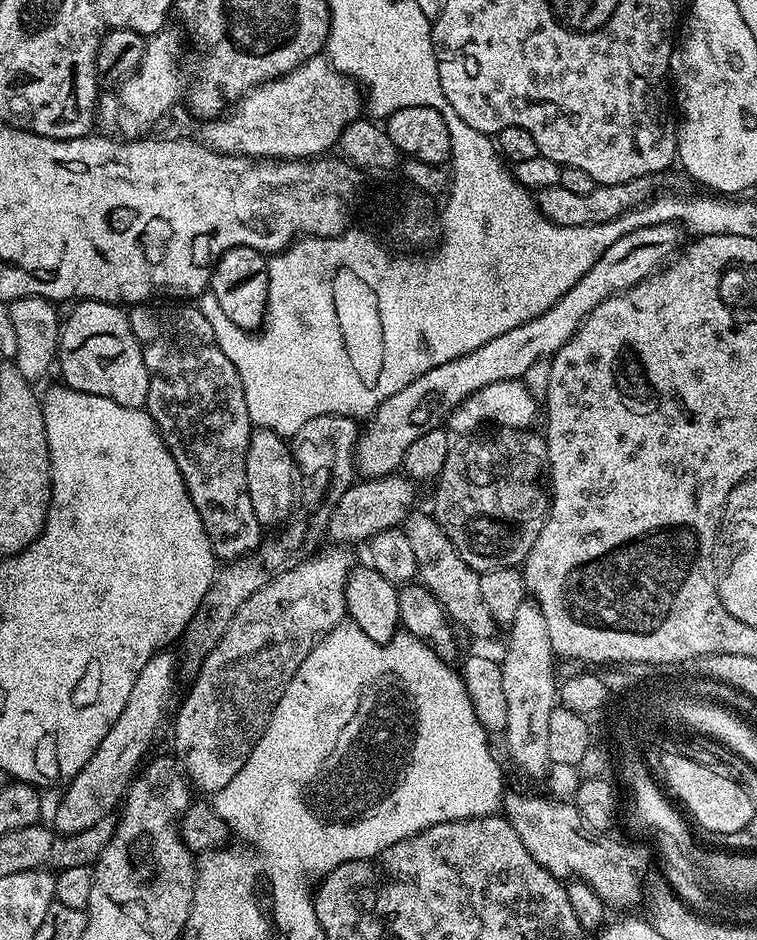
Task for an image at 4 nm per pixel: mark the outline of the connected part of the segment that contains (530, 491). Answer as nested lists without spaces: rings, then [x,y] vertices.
[[[496,430],[493,436],[484,436],[481,440],[472,440],[476,438],[460,438],[460,440],[449,447],[446,454],[446,466],[442,470],[442,474],[435,481],[436,501],[433,502],[431,511],[436,517],[438,526],[442,526],[442,530],[446,534],[446,538],[450,538],[450,542],[454,542],[454,546],[458,550],[458,554],[466,562],[466,566],[470,566],[475,572],[489,572],[490,570],[498,570],[499,568],[515,568],[523,565],[524,559],[530,554],[530,550],[534,546],[534,542],[538,538],[538,534],[544,525],[544,519],[548,517],[550,507],[550,492],[546,487],[546,461],[548,458],[548,444],[545,442],[543,435],[537,434],[532,430]]]

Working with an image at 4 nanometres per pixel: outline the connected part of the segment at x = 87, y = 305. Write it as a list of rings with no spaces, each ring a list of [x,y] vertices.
[[[80,300],[76,306],[77,308],[66,316],[60,330],[58,372],[60,368],[61,374],[64,375],[63,383],[79,392],[110,398],[110,402],[118,402],[118,406],[144,408],[148,402],[148,371],[144,365],[140,343],[128,321],[127,311],[115,304],[97,300]]]

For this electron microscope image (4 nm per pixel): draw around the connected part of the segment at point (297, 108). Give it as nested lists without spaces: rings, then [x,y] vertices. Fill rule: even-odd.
[[[319,55],[249,92],[224,115],[207,121],[198,136],[214,151],[231,156],[304,160],[323,157],[327,148],[335,149],[342,130],[361,116],[362,92],[357,81],[343,76]]]

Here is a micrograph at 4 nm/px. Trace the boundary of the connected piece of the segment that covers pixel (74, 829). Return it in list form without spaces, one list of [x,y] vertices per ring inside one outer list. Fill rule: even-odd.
[[[161,650],[155,656],[142,666],[142,674],[138,674],[138,682],[134,682],[134,690],[130,690],[130,702],[126,702],[126,710],[118,714],[118,722],[110,726],[106,738],[94,750],[90,756],[90,762],[78,770],[78,774],[73,780],[67,781],[64,797],[60,800],[60,805],[53,814],[51,823],[54,825],[56,832],[61,836],[78,835],[82,830],[89,830],[93,825],[105,818],[106,815],[115,813],[121,807],[122,801],[128,795],[129,788],[132,787],[134,777],[141,771],[146,757],[149,755],[148,747],[156,740],[156,735],[160,732],[160,727],[164,724],[164,719],[169,719],[170,709],[173,707],[172,695],[176,692],[176,676],[178,677],[178,660],[177,657],[171,656],[171,651]]]

